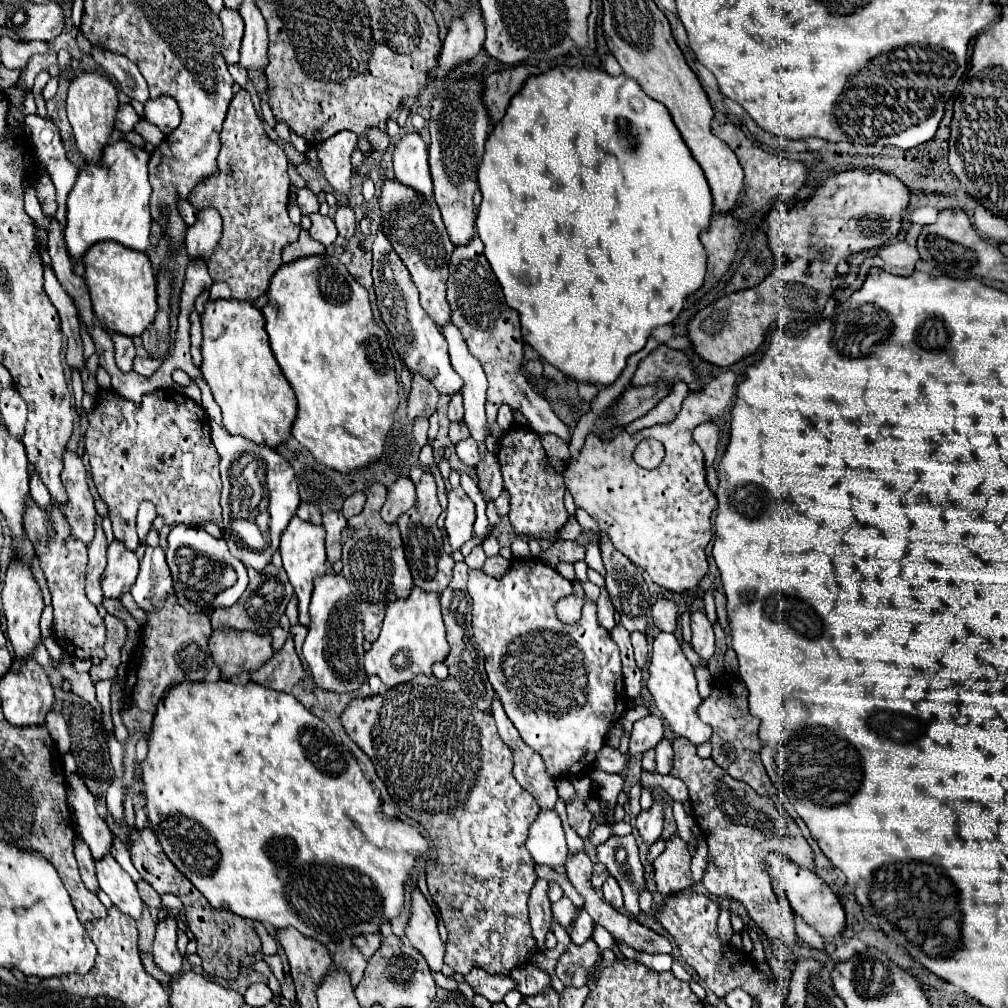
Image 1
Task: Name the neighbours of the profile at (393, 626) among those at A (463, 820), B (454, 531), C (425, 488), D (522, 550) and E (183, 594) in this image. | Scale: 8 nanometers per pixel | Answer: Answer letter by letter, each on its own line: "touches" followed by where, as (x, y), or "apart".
A: touches (410, 679)
B: apart
C: touches (424, 589)
D: apart
E: apart

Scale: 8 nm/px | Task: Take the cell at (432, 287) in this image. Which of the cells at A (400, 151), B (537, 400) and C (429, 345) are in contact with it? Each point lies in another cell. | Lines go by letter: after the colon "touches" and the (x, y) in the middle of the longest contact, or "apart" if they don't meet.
A: touches (413, 189)
B: touches (445, 285)
C: touches (410, 277)

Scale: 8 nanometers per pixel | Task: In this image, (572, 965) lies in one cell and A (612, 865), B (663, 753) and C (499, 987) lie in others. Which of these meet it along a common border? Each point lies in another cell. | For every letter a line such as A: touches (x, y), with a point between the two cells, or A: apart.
A: apart
B: apart
C: apart

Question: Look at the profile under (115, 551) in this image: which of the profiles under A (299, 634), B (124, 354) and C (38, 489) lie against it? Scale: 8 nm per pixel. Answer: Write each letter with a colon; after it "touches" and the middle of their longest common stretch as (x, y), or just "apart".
A: apart
B: apart
C: apart

